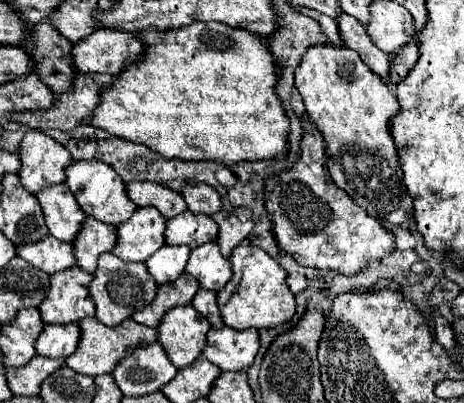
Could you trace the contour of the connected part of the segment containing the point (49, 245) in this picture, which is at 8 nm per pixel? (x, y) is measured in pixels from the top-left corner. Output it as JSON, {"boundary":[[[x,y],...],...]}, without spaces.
{"boundary":[[[46,236],[30,244],[18,244],[16,254],[26,262],[30,262],[32,266],[44,270],[46,274],[54,274],[58,270],[76,266],[72,244],[56,240],[54,236]]]}

